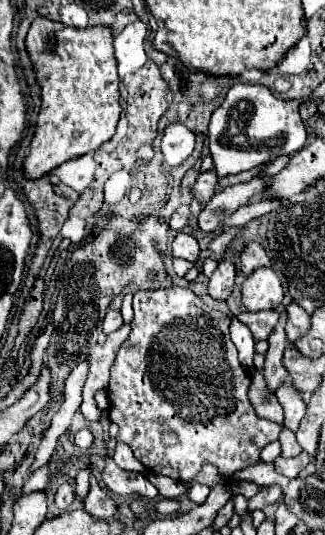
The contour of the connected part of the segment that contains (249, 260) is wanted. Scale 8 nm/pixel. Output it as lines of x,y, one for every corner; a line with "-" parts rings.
252,242
252,244
248,244
244,250
242,250
242,258
240,258
240,268
242,268
242,272
246,274
246,276
250,276
256,268
262,268
262,266
272,266
272,260
270,260
270,256
266,254
266,250
260,246
260,244
256,244
256,242

